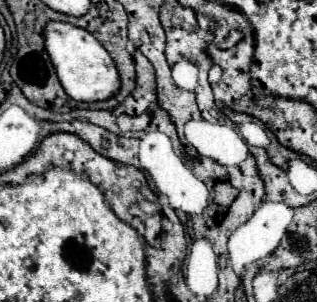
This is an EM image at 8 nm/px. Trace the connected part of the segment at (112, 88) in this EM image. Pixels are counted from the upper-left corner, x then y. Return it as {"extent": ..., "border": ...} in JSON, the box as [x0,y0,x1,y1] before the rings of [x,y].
{"extent":[44,21,120,101],"border":[[[48,21],[44,29],[44,45],[50,61],[58,73],[64,91],[76,101],[104,101],[118,93],[120,81],[118,71],[108,55],[108,51],[98,43],[98,39],[76,25],[64,21]]]}

